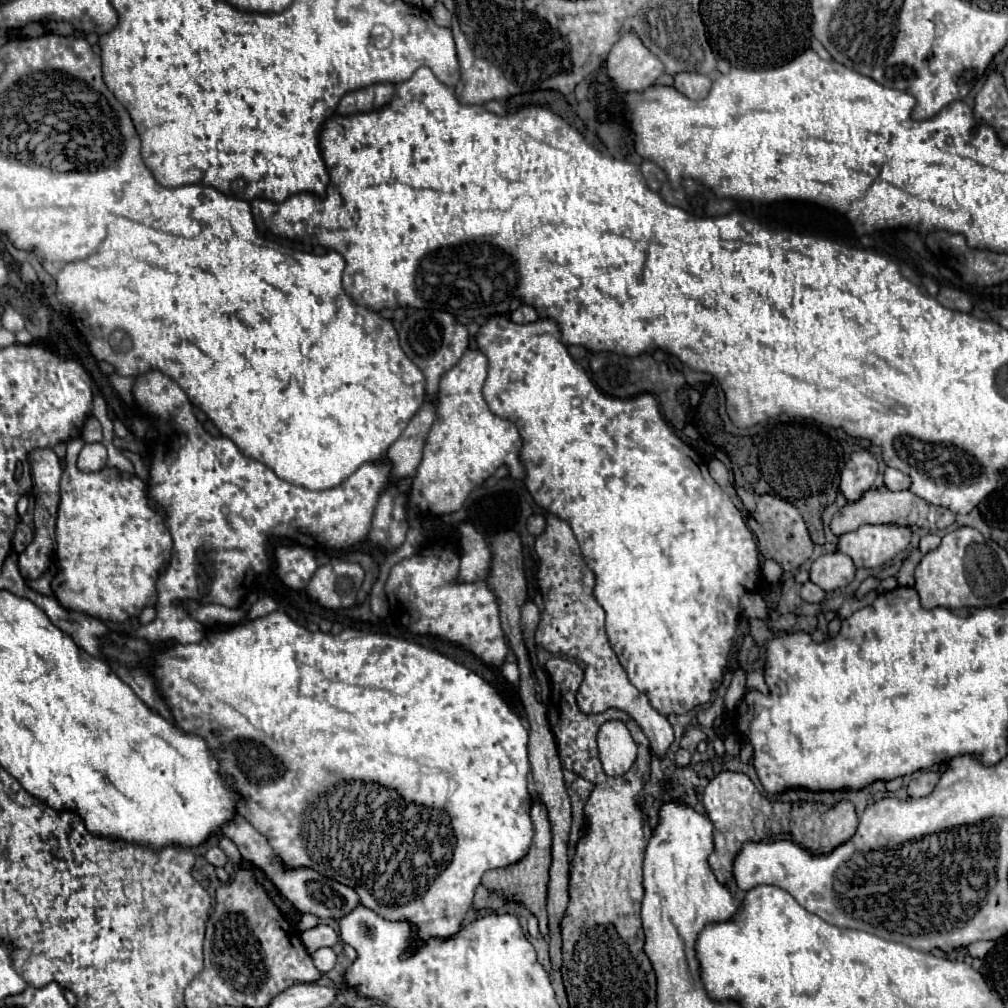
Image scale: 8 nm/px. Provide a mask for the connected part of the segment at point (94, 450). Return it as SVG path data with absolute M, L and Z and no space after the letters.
M86 443L78 455L78 469L84 473L96 473L106 467L108 455L102 443Z

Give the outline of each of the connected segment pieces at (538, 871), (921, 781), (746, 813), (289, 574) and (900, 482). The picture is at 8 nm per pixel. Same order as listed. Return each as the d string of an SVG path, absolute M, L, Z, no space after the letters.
M534 801L532 809L530 809L530 819L532 819L532 825L534 825L534 839L532 839L528 853L520 861L508 865L508 867L486 871L484 877L482 877L482 883L490 891L500 891L508 899L522 901L536 915L536 919L540 923L540 933L546 937L548 935L546 887L548 887L548 869L550 869L550 853L552 853L552 835L550 835L550 821L548 821L548 815L546 815L546 807L542 807L542 803L538 803L538 801Z
M922 771L922 773L918 773L908 785L908 795L914 797L914 799L918 799L922 795L930 795L930 791L934 791L938 779L940 779L940 775L936 771Z
M720 773L704 789L704 809L714 825L714 853L710 855L710 867L722 885L730 885L734 879L732 867L734 859L750 841L774 841L790 839L814 855L826 855L846 843L858 827L858 817L850 801L842 801L836 807L808 807L808 805L788 805L770 803L744 773Z
M300 545L278 547L276 559L278 559L278 573L290 589L304 589L304 585L310 581L310 577L318 569L314 551Z
M886 467L884 471L884 483L890 491L904 491L910 487L910 477L898 469L892 469L892 467Z

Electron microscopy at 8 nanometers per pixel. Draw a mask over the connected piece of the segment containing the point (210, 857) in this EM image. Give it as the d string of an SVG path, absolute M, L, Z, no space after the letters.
M219 846L209 848L205 857L208 863L214 867L224 867L228 860L225 853L222 851L222 849L220 849Z

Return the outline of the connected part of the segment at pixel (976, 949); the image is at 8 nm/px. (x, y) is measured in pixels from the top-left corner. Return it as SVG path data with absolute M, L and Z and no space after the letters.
M978 941L978 943L972 943L968 947L968 953L972 957L986 957L990 953L990 947L994 947L996 941Z

